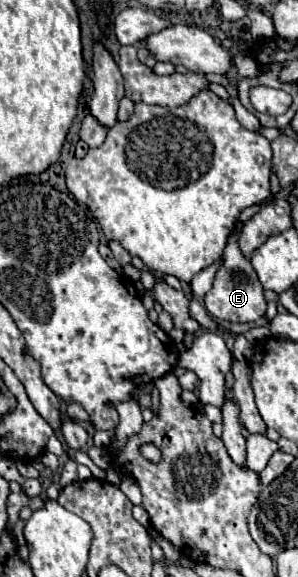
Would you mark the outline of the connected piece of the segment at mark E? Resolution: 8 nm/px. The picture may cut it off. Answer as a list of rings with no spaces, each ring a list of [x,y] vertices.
[[[233,231],[223,253],[221,253],[221,259],[219,259],[221,265],[215,273],[213,287],[205,295],[203,303],[205,303],[205,309],[217,319],[231,321],[231,323],[253,323],[253,321],[259,321],[265,315],[267,301],[263,297],[263,285],[257,279],[257,273],[255,273],[251,261],[239,249],[237,241],[239,241],[239,233]]]

